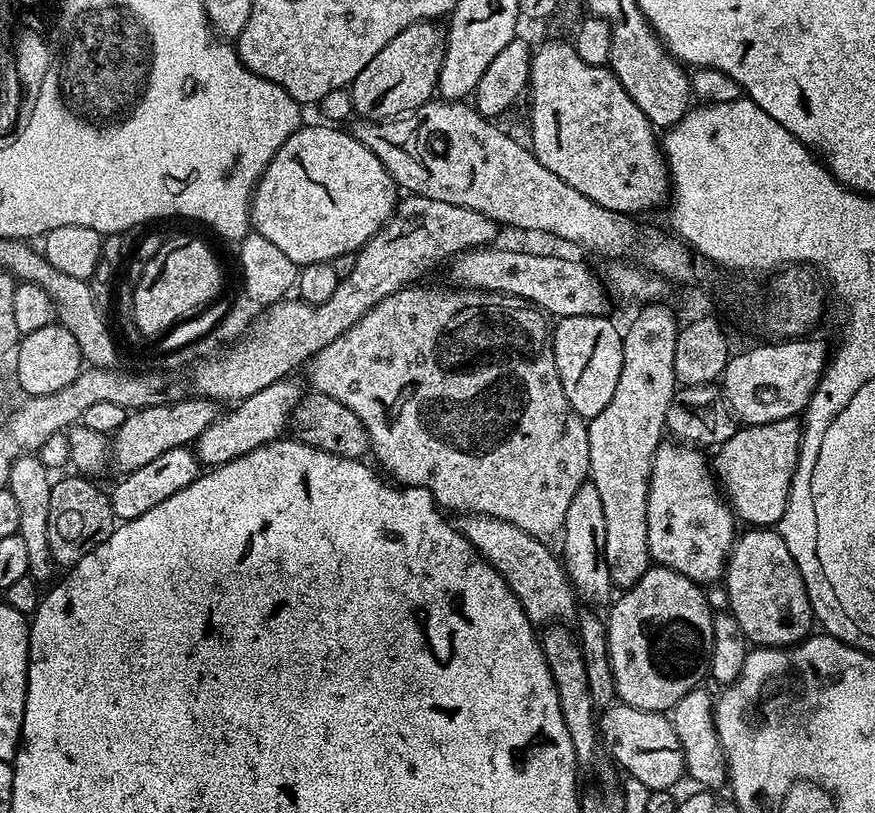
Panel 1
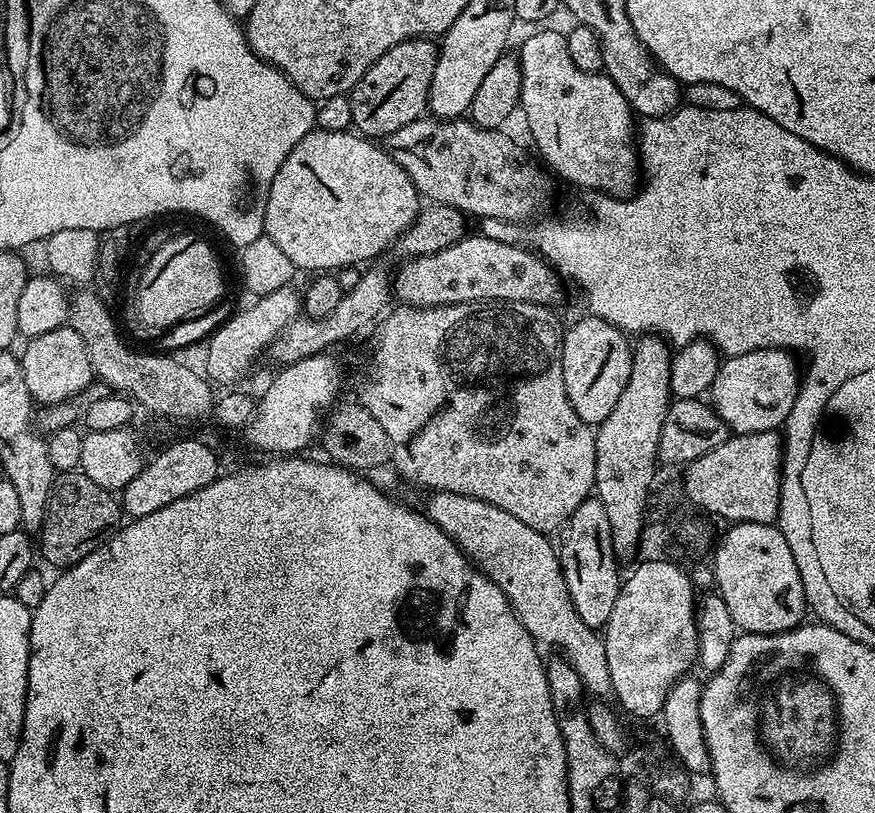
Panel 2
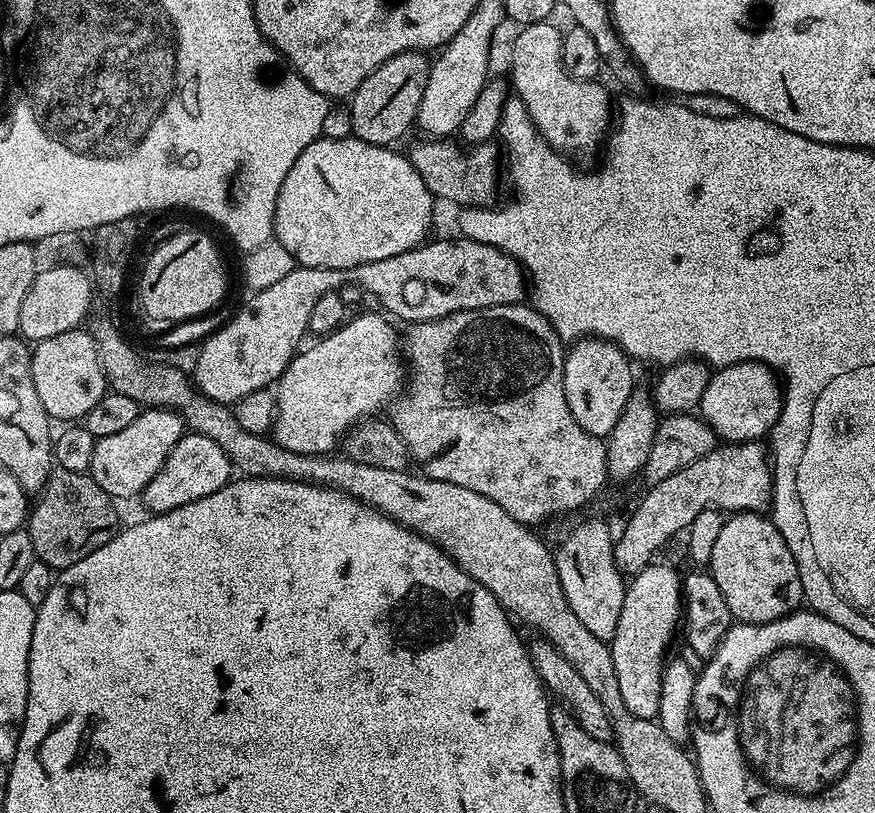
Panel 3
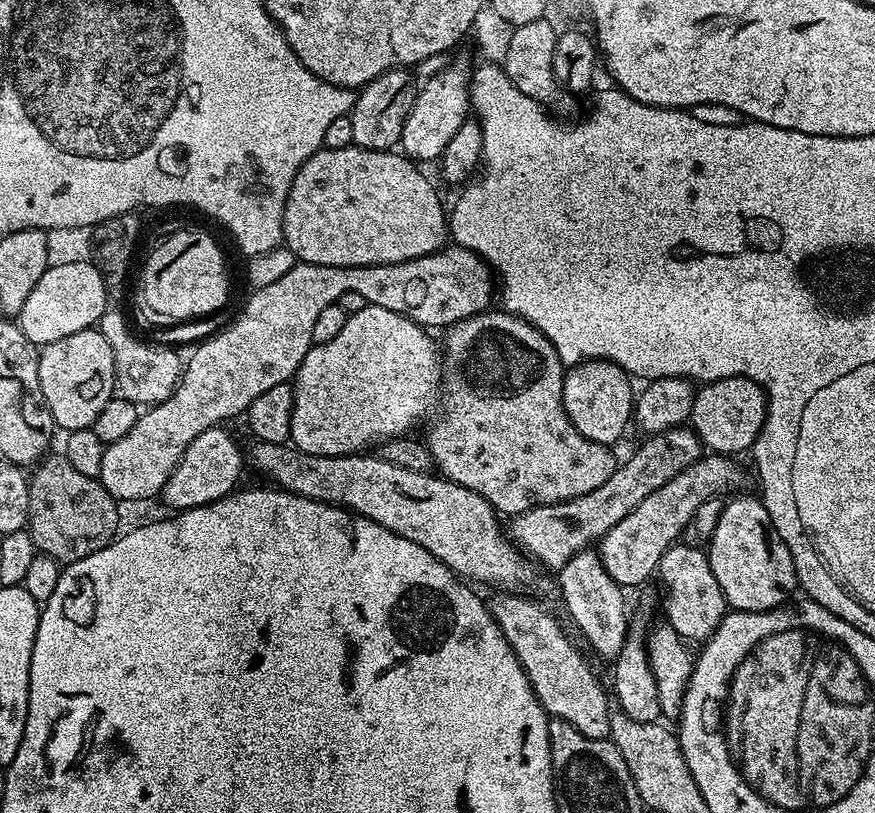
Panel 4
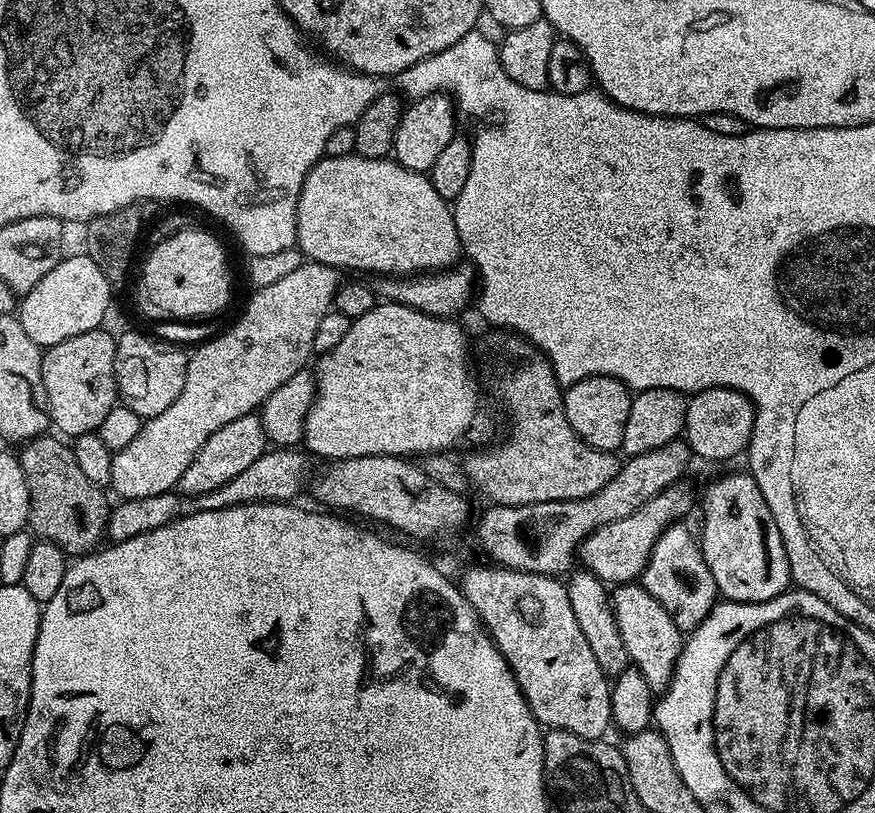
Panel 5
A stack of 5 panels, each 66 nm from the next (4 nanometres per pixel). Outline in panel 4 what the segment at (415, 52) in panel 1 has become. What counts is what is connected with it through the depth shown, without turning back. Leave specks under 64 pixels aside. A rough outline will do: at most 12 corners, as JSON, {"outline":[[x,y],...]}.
{"outline":[[408,68],[359,89],[349,115],[355,147],[399,145],[418,91]]}

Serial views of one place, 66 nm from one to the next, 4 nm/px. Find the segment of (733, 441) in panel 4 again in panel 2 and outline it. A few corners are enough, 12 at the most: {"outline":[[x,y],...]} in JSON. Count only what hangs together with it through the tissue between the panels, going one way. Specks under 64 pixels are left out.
{"outline":[[783,348],[727,357],[710,403],[736,434],[774,432],[800,393]]}

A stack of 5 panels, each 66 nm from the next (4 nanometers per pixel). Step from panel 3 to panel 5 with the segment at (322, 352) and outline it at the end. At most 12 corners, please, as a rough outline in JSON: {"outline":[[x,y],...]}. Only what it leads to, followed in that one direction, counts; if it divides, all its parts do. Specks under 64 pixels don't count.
{"outline":[[377,303],[315,361],[325,461],[484,446],[457,321]]}

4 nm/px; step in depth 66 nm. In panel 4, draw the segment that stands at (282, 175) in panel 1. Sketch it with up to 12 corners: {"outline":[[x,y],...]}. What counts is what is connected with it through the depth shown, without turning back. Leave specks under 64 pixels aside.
{"outline":[[321,147],[284,203],[297,261],[374,266],[450,236],[396,150]]}

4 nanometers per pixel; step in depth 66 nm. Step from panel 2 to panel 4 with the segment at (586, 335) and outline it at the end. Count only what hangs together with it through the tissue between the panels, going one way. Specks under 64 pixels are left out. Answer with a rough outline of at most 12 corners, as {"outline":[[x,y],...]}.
{"outline":[[609,360],[564,373],[562,402],[590,442],[615,445],[634,416],[633,377]]}

